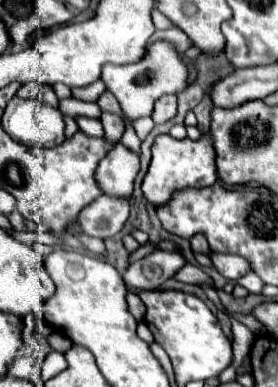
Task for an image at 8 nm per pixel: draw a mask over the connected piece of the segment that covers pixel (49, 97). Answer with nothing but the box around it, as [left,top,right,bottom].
[18,83,58,107]

